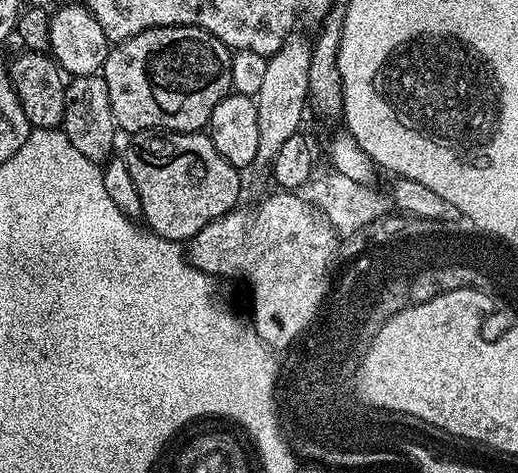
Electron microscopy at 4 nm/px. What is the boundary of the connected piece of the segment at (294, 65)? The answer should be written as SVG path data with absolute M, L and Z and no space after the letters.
M294 33L289 36L287 42L275 52L275 54L268 56L267 58L267 70L263 86L259 88L259 93L255 97L257 100L257 112L259 113L259 153L257 154L257 163L263 165L272 164L274 157L279 153L279 149L283 149L283 144L288 141L291 137L295 137L301 130L301 122L305 119L305 107L307 111L307 104L309 103L309 82L307 76L311 69L311 53L313 52L313 44L310 36L300 35L300 33Z

